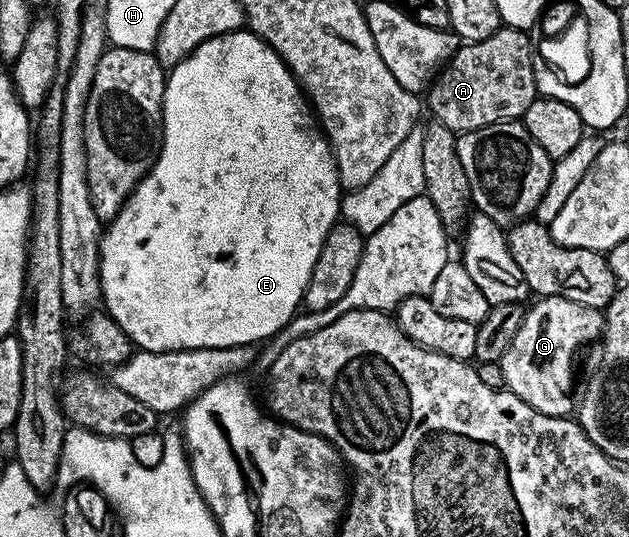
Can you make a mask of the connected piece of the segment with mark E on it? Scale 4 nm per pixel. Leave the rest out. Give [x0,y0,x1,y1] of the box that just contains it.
[100,29,344,351]

